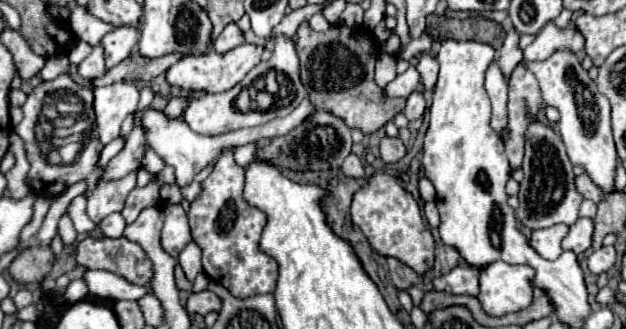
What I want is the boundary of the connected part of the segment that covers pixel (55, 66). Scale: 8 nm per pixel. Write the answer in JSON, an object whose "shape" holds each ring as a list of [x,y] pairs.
{"shape":[[[48,56],[44,68],[40,70],[38,76],[46,82],[46,80],[54,80],[56,76],[66,74],[66,72],[68,72],[68,58],[66,56]]]}

